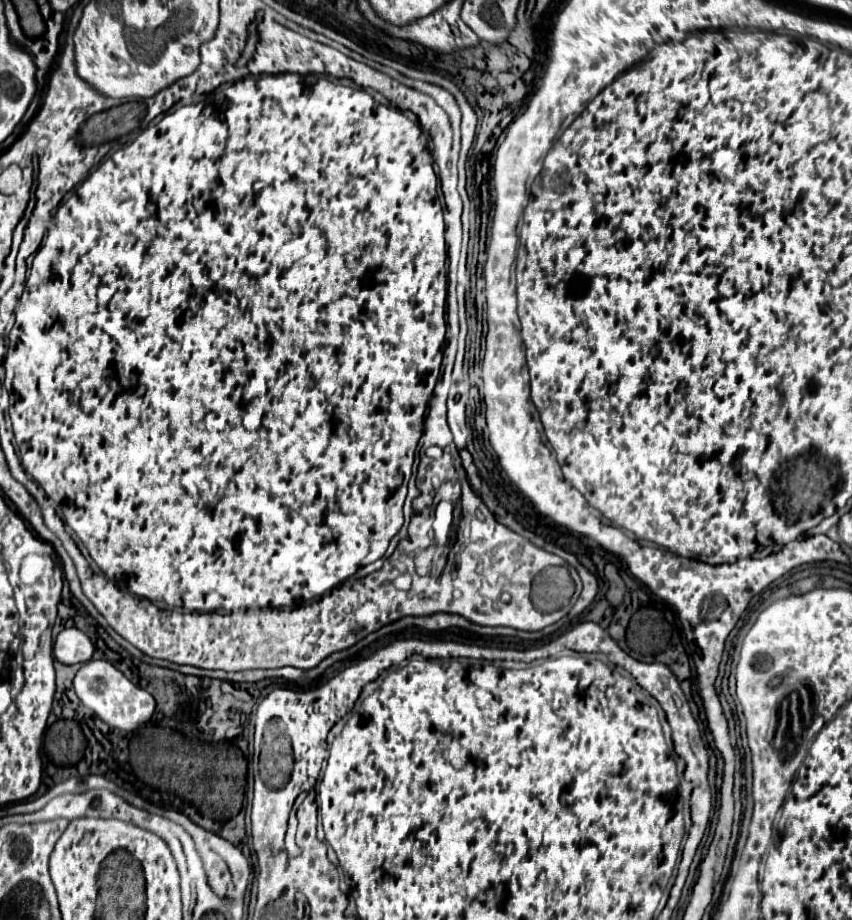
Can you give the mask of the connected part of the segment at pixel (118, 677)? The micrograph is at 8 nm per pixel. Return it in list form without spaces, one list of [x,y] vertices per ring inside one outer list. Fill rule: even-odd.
[[[104,660],[86,662],[74,678],[74,690],[82,704],[90,708],[102,722],[106,722],[110,728],[120,728],[130,734],[142,728],[154,716],[156,710],[156,700],[152,694],[134,686],[120,670],[116,670],[110,662]]]

